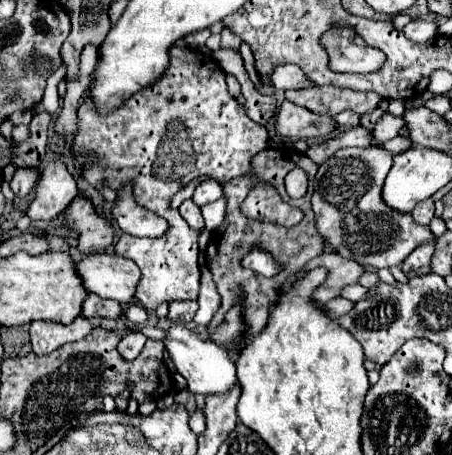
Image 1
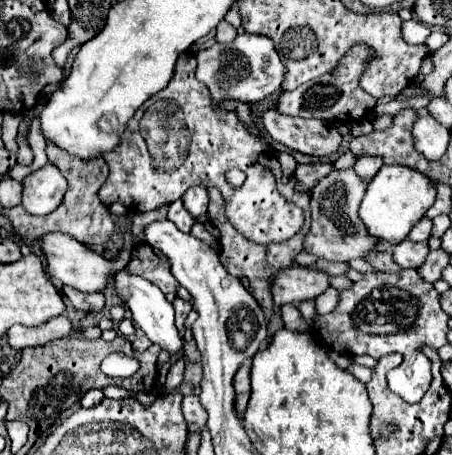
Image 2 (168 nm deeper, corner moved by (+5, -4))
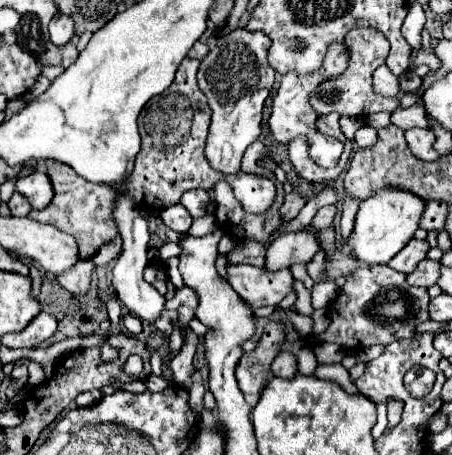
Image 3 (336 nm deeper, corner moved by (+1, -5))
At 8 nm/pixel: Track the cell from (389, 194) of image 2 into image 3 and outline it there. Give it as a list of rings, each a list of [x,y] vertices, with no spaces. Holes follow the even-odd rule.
[[[391,188],[385,192],[373,194],[365,204],[359,206],[359,212],[355,216],[355,228],[349,238],[351,246],[351,256],[359,264],[367,266],[377,266],[377,264],[387,264],[415,234],[419,228],[419,218],[423,212],[425,202],[417,200],[417,196],[409,196],[409,192],[391,192]]]

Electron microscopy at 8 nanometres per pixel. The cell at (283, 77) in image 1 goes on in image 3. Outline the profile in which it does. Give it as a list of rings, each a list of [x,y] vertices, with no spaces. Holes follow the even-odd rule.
[[[237,28],[229,36],[219,38],[213,50],[201,60],[197,80],[213,110],[205,158],[211,168],[223,176],[241,170],[243,152],[259,138],[263,102],[269,96],[275,78],[275,70],[267,62],[267,48],[269,38],[263,32],[245,32],[243,28]]]

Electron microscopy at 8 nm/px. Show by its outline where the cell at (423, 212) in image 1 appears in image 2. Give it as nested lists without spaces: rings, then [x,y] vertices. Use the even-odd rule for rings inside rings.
[[[423,217],[419,223],[415,223],[415,225],[413,225],[413,229],[409,231],[407,239],[411,239],[411,241],[427,241],[427,239],[429,239],[429,235],[431,235],[431,227],[433,227],[431,219]]]

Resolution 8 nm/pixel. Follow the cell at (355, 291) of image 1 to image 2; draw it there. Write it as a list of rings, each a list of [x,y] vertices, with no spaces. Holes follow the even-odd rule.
[[[329,287],[323,295],[319,295],[319,299],[315,301],[315,307],[317,307],[317,315],[325,315],[329,311],[333,311],[339,303],[339,291]]]

